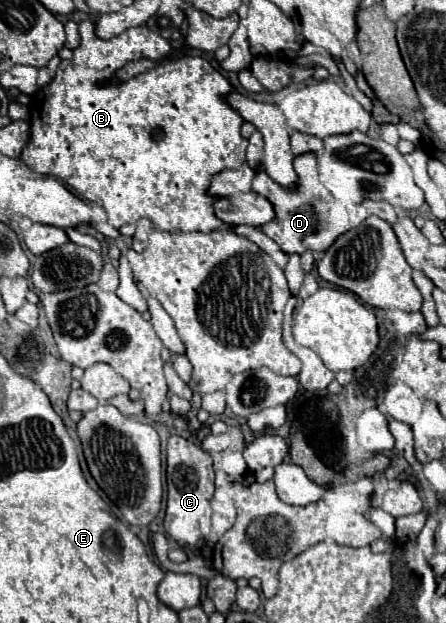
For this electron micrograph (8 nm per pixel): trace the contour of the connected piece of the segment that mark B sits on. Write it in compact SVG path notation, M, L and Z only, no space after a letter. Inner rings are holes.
M82 21L78 25L78 31L80 31L80 45L74 49L74 57L70 61L62 61L58 65L58 71L52 79L52 83L44 85L42 89L38 89L32 97L30 97L30 103L28 103L28 113L30 113L30 141L26 143L24 151L22 151L22 161L38 171L38 173L44 173L44 175L54 175L58 179L62 179L64 183L68 183L70 187L74 187L84 199L92 201L92 203L98 203L100 207L104 207L106 215L108 215L108 223L116 229L120 229L122 225L126 223L136 223L140 217L146 217L154 223L154 227L162 229L162 231L214 231L214 229L224 229L228 227L226 223L222 223L218 217L214 217L214 197L208 195L208 187L210 187L210 179L222 171L222 169L238 169L244 161L246 161L246 145L248 141L240 135L240 125L242 125L242 117L238 115L236 109L232 109L226 101L226 93L230 90L234 90L233 86L228 83L226 77L222 77L204 57L192 57L192 55L184 55L176 61L170 61L168 55L172 51L170 47L170 41L160 37L158 33L150 31L146 25L138 25L138 27L132 27L132 29L126 29L124 33L116 35L116 37L110 37L110 39L100 39L94 35L94 23L92 21ZM140 57L146 57L146 59L154 59L158 65L142 75L136 75L134 79L126 81L126 83L120 83L120 85L114 85L114 87L102 87L102 81L106 81L116 69L120 69L126 61L132 61L132 59L140 59Z

